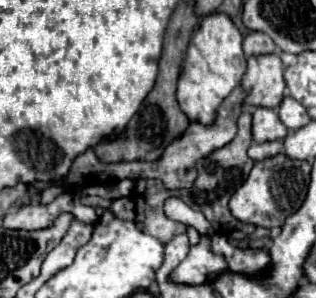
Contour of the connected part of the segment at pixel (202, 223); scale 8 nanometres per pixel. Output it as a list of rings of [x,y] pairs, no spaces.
[[[170,196],[170,198],[165,201],[164,212],[170,220],[182,222],[182,224],[186,224],[186,226],[194,226],[200,234],[214,234],[210,222],[204,218],[204,214],[198,212],[198,210],[192,210],[192,208],[186,206],[180,198]]]

